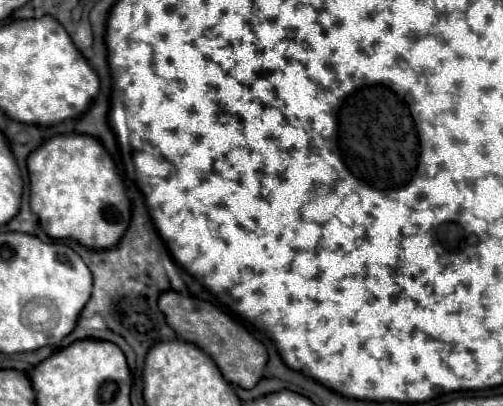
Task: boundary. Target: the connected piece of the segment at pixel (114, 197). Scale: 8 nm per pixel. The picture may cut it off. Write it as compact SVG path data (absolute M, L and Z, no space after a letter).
M87 134L53 136L29 154L27 168L29 168L31 210L39 216L39 224L47 236L55 240L71 238L91 250L107 250L121 240L131 220L131 204L109 152L101 146L97 138Z

